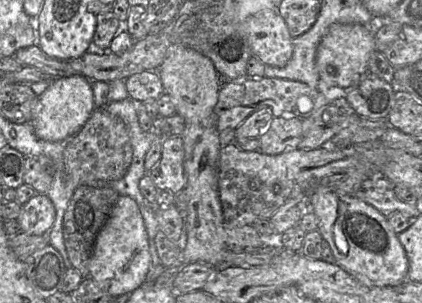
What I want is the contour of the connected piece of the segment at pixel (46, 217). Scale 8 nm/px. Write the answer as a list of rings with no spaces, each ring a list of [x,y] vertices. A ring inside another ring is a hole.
[[[35,194],[22,205],[16,219],[23,232],[31,235],[47,235],[53,227],[56,210],[46,194]]]

